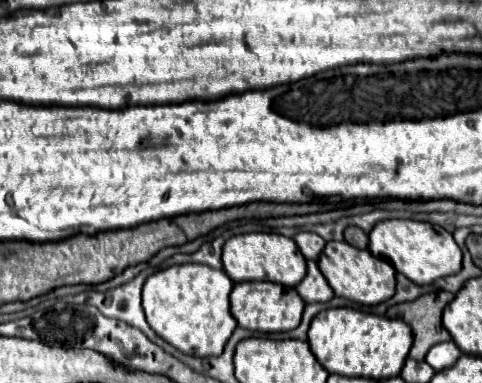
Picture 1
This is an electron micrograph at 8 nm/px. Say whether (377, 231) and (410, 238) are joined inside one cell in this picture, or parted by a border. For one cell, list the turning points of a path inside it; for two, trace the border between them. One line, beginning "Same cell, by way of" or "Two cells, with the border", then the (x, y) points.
Same cell, by way of (397, 228)

